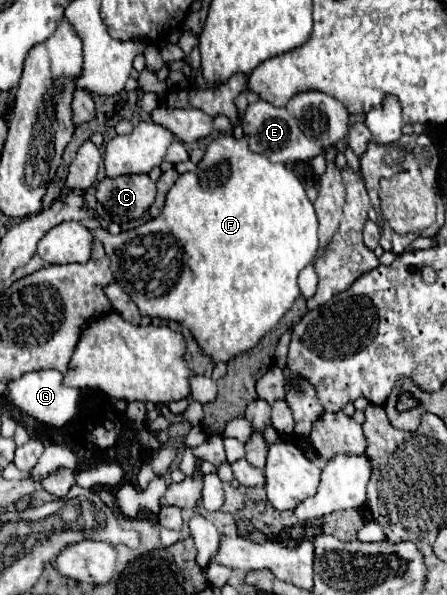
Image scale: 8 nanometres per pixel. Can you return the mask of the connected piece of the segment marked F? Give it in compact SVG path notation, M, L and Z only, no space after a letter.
M228 133L216 137L208 145L202 161L198 163L198 173L184 173L184 175L178 177L174 187L168 191L166 205L164 205L160 217L150 219L148 223L144 223L136 229L130 229L130 231L122 231L118 235L110 235L106 229L94 229L92 235L94 235L94 239L104 241L104 249L110 257L110 261L112 261L110 267L112 267L112 273L116 277L116 283L120 283L122 289L130 295L130 299L136 303L140 313L148 315L148 317L172 319L172 321L178 321L180 325L188 327L192 331L192 335L196 337L196 341L200 343L202 351L208 353L216 363L218 361L228 361L228 359L252 349L282 319L282 315L292 307L292 303L300 295L300 289L296 285L298 273L306 265L314 263L314 259L318 257L318 249L320 249L318 219L316 219L316 213L314 213L314 205L308 201L306 189L304 189L302 181L298 179L298 175L292 169L288 169L284 163L272 163L264 155L254 153L248 147L248 137L246 135L242 139L236 139L234 135L228 135Z

